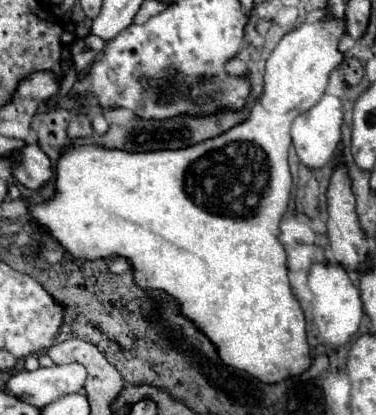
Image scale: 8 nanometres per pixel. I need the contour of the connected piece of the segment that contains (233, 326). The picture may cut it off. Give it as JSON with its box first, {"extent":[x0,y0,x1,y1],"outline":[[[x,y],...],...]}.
{"extent":[29,16,345,384],"outline":[[[327,16],[311,24],[301,24],[289,34],[281,38],[281,42],[275,46],[271,56],[267,58],[265,64],[265,78],[263,78],[263,94],[259,96],[257,104],[251,108],[251,114],[239,122],[237,126],[229,128],[227,132],[203,140],[199,144],[193,144],[189,148],[179,148],[179,150],[151,150],[151,152],[125,152],[117,148],[105,148],[105,146],[69,146],[63,148],[59,160],[57,160],[57,180],[55,180],[55,194],[47,202],[39,204],[29,204],[29,214],[31,220],[39,226],[41,232],[49,234],[53,240],[57,240],[73,258],[79,260],[107,260],[111,256],[121,256],[127,258],[131,270],[133,270],[133,282],[139,288],[145,290],[163,290],[167,296],[171,296],[179,304],[179,312],[189,318],[199,332],[203,332],[211,344],[215,346],[219,360],[231,368],[243,370],[257,378],[263,384],[277,384],[285,378],[301,376],[305,370],[311,366],[311,354],[309,354],[309,342],[307,342],[307,330],[305,330],[305,314],[297,302],[297,298],[291,292],[289,286],[289,276],[287,276],[287,252],[283,244],[279,242],[279,224],[281,218],[287,212],[289,198],[291,198],[291,170],[289,170],[289,146],[291,146],[291,124],[295,116],[301,112],[307,112],[317,104],[317,100],[325,94],[329,74],[331,70],[343,60],[341,52],[337,50],[337,40],[345,32],[345,22],[343,18]]]}

